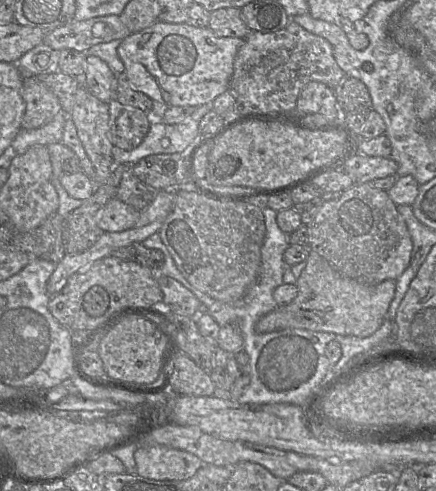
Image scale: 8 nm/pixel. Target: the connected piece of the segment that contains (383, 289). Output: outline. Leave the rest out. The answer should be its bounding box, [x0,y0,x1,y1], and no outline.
[256,250,396,337]

